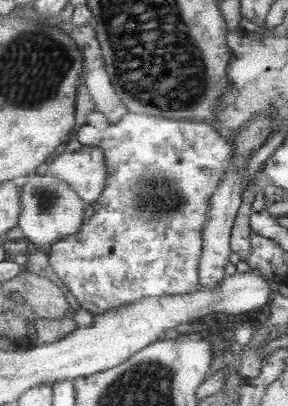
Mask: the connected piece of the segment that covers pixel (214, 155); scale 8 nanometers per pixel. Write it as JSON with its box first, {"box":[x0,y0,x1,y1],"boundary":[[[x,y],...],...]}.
{"box":[48,111,234,315],"boundary":[[[128,111],[116,124],[104,129],[84,125],[74,137],[83,145],[98,145],[106,153],[108,184],[103,195],[88,205],[80,231],[51,245],[48,262],[59,282],[76,295],[82,308],[94,315],[138,302],[144,297],[174,296],[202,290],[199,269],[204,228],[212,195],[226,172],[230,173],[234,168],[234,143],[224,139],[210,122],[176,121]]]}

